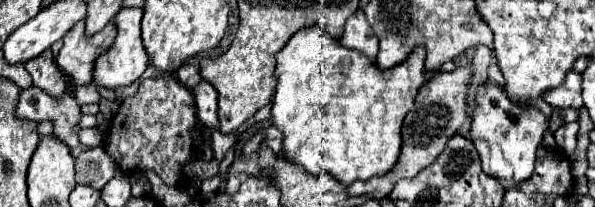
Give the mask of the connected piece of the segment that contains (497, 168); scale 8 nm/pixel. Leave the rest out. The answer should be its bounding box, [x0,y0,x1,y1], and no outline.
[470,82,550,188]

